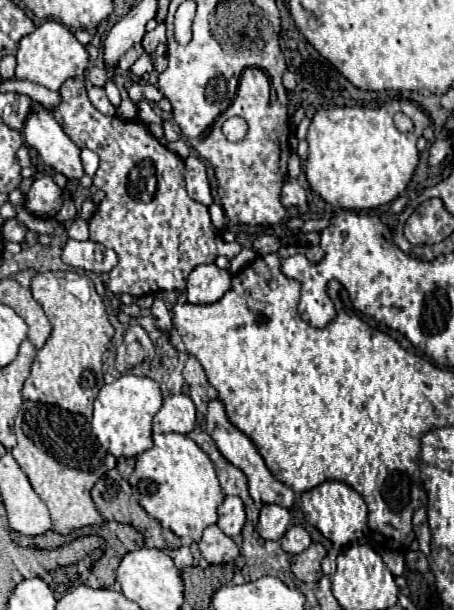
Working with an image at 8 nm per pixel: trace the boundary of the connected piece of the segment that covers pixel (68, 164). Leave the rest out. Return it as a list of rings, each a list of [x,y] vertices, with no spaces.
[[[35,103],[23,125],[25,143],[39,151],[41,159],[55,171],[69,179],[83,177],[81,149],[65,135],[61,125],[55,121],[53,111],[41,103]]]

